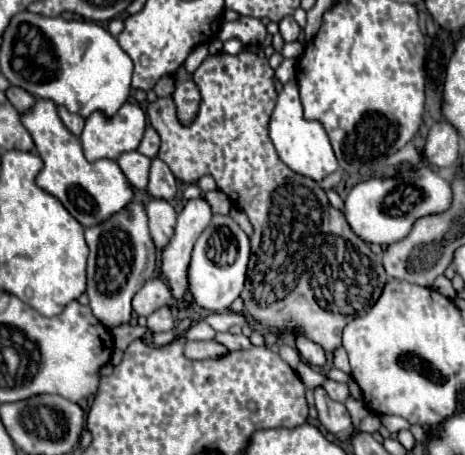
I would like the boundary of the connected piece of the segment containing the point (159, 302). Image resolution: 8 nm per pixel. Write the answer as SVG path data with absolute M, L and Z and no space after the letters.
M152 277L146 281L146 285L136 293L136 297L132 299L132 307L138 315L148 317L150 313L154 313L160 307L176 307L176 309L188 309L190 303L184 299L174 299L174 295L170 293L170 289L166 287L166 283L160 277Z

